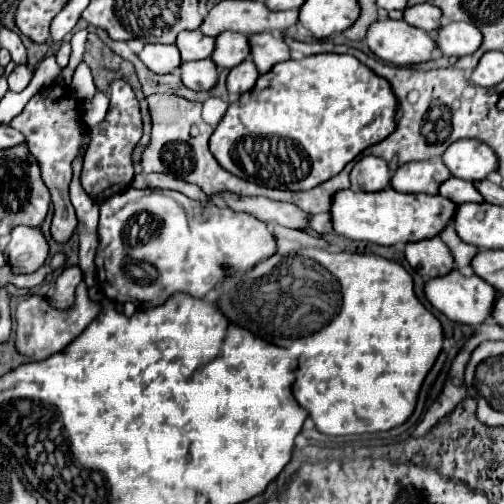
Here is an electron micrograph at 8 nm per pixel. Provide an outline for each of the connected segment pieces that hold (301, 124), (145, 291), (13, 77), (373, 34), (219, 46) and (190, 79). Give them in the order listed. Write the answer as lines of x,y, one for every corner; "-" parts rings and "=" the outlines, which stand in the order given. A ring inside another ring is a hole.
315,54
315,56
305,56
301,60
287,60
281,64
275,64
269,72
261,74
257,78
257,84
269,84
263,90
253,88
249,92
243,92
237,102
231,102
225,116
221,118
221,122
217,124
209,146
213,156
217,158
217,162
231,174
249,180
253,184
261,184
267,188
283,188
283,190
309,190
315,188
319,184
323,184
325,180
333,178
335,174
339,174
359,152
363,152
367,146
377,144
379,140
383,140
385,136
389,136
395,130
395,106
397,106
397,98
393,96
393,90
389,88
389,82
377,74
373,74
365,64
357,62
353,56
349,54
=
155,188
137,200
129,200
129,190
125,190
123,194
115,194
101,202
99,210
95,268
105,296
119,304
135,302
139,308
155,308
165,304
173,294
203,298
221,280
223,264
239,274
275,254
275,238
261,220
227,206
219,208
209,200
193,202
181,198
181,202
175,202
171,194
161,188
-
137,212
149,212
149,216
161,220
161,232
157,232
149,244
129,244
129,240
125,240
129,216
137,216
-
147,268
153,270
153,278
145,276
=
19,64
19,66
15,66
15,70
9,74
9,90
13,90
13,92
21,92
27,84
29,84
29,80
31,80
31,76
33,76
33,68
29,66
29,64
=
375,20
365,36
369,50
387,64
413,66
427,62
435,50
433,38
405,20
=
221,32
215,38
215,50
211,60
219,68
233,68
235,64
243,62
249,56
249,40
245,42
245,34
239,32
=
211,60
183,62
179,66
181,82
191,90
209,90
217,82
217,66

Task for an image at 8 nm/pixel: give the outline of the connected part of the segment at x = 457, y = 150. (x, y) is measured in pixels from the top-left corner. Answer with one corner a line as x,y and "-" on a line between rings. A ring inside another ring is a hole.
465,138
453,142
441,156
443,164
455,178
461,180
483,180
489,172
497,168
495,152
479,140

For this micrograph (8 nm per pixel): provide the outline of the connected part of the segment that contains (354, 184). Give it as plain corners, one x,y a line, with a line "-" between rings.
363,156
351,170
351,188
361,192
379,192
389,184
389,168
377,156

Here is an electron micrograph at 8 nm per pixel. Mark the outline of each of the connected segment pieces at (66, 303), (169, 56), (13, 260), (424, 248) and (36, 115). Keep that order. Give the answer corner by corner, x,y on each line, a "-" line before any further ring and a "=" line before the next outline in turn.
67,266
61,270
61,274
57,276
57,280
51,284
51,288
47,290
47,300
53,302
55,308
69,308
73,302
73,294
75,294
75,286
79,284
83,272
79,266
=
147,44
145,50
141,50
137,56
155,74
173,72
181,64
181,56
175,44
=
17,226
11,232
5,254
13,272
35,272
49,256
49,244
39,228
=
435,236
433,240
419,240
417,244
405,244
405,258
411,268
425,280
447,274
453,266
449,248
=
51,84
49,88
43,88
27,102
25,110
19,116
15,116
15,120
11,120
11,126
25,136
29,152
37,158
41,166
41,176
51,192
55,208
51,234
57,242
65,242
77,228
75,210
69,200
69,180
73,180
73,160
77,156
85,156
91,140
91,134
87,132
85,122
81,118
81,102
77,100
77,96
69,86

